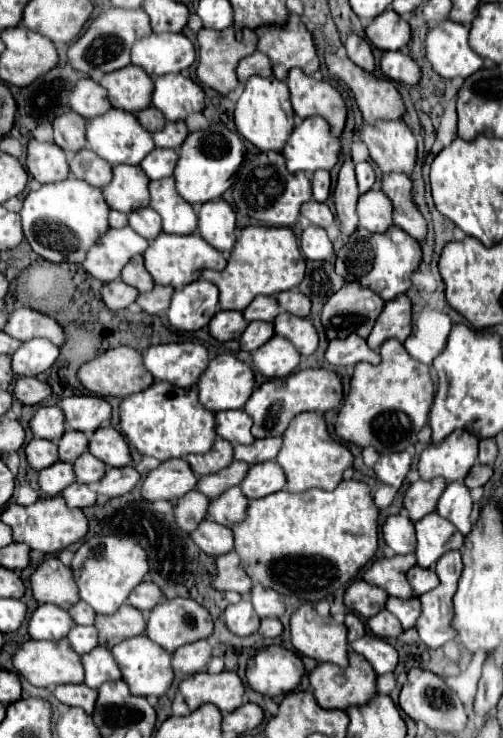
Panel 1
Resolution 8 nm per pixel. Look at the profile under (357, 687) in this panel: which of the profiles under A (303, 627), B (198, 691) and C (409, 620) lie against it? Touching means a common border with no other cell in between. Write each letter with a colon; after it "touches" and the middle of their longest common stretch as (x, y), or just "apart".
A: touches (337, 664)
B: apart
C: apart

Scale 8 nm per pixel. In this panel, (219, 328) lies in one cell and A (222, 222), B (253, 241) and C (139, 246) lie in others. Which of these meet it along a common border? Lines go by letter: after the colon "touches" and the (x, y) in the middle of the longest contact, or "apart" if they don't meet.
A: apart
B: touches (231, 309)
C: apart

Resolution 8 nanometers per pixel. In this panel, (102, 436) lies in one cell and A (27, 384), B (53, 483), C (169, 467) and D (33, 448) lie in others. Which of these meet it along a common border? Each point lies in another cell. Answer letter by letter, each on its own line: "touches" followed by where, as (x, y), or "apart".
A: apart
B: apart
C: apart
D: apart

